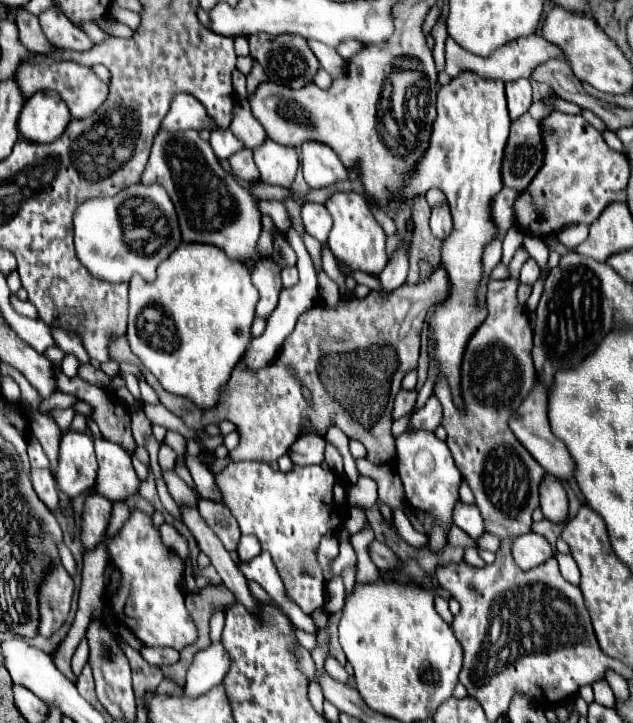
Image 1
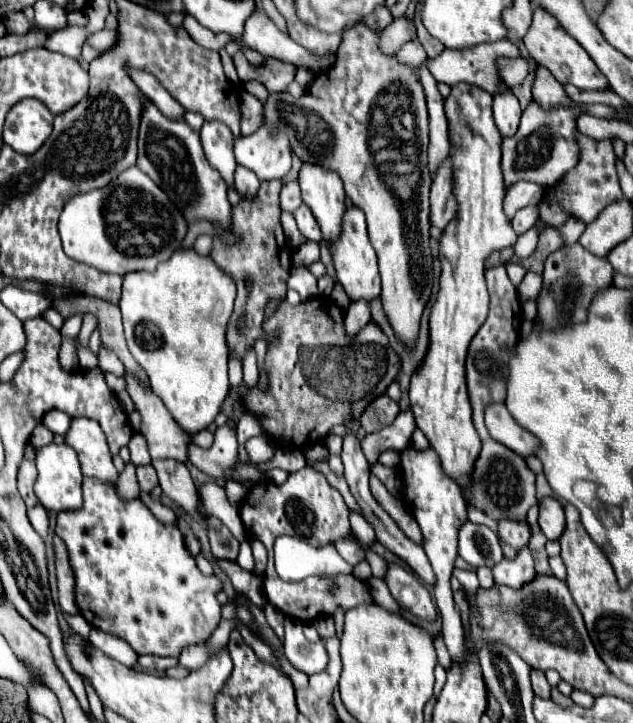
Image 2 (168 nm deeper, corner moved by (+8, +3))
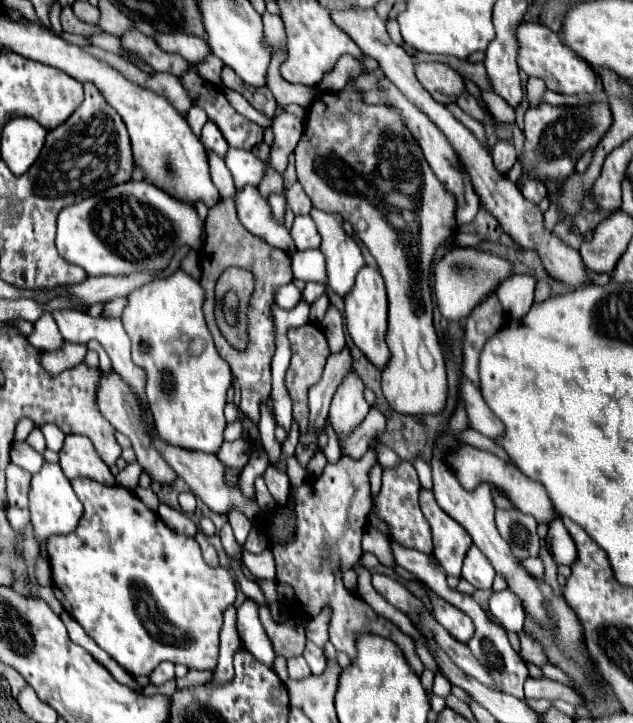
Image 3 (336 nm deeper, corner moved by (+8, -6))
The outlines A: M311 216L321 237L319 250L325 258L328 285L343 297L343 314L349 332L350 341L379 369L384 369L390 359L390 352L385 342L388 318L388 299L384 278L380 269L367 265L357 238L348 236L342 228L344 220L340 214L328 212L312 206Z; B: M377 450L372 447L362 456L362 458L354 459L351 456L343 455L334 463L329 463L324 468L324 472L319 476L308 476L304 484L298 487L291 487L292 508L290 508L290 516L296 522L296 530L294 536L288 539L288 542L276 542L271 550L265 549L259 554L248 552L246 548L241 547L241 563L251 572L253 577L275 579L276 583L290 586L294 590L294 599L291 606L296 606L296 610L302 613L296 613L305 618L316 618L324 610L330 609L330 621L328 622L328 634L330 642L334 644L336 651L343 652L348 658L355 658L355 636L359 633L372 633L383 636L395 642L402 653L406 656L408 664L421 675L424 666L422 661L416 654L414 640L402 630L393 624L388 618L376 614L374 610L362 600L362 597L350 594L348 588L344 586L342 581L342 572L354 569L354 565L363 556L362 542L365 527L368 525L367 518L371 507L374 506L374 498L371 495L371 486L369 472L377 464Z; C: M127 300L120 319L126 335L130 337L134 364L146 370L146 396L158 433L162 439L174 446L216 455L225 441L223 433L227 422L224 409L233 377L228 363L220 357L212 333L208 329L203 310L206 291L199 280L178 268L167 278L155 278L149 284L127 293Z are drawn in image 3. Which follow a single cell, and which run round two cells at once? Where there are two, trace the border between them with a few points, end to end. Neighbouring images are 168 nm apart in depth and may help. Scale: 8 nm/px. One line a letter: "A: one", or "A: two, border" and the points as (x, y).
A: two, border (366, 265), (355, 274), (352, 286), (343, 297)
B: two, border (271, 551), (274, 559), (275, 578)
C: one

